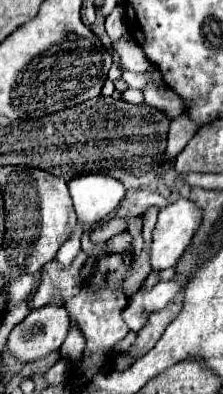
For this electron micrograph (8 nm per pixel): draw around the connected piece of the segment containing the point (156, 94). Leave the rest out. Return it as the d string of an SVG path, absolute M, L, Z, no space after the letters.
M148 85L148 87L144 87L144 103L168 111L168 115L172 115L172 119L182 115L184 109L188 109L188 103L176 91L172 91L166 85L160 85L160 87Z

